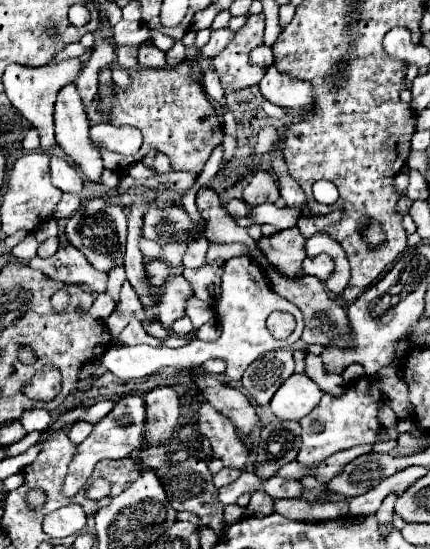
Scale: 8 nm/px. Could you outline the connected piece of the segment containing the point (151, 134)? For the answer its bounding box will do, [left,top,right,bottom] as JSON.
[88,61,224,173]

